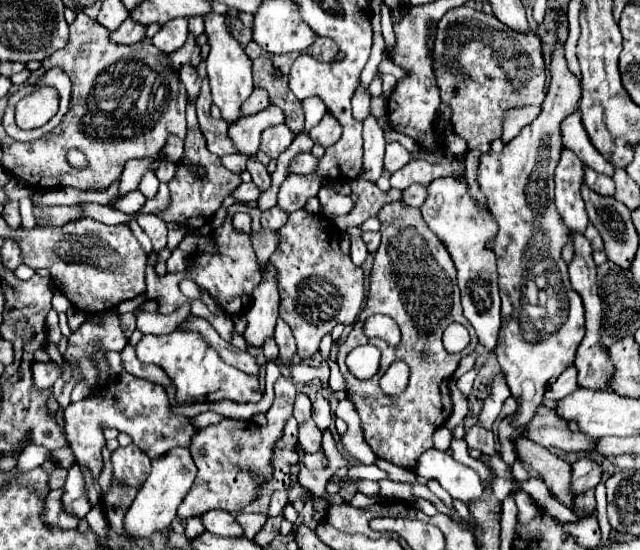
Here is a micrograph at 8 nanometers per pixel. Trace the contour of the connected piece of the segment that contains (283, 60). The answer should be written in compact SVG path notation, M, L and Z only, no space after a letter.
M251 41L245 51L253 61L255 87L265 89L271 95L269 103L283 111L285 125L293 129L293 133L303 131L303 107L289 89L289 69L295 63L297 53L271 55L265 53L255 41Z

